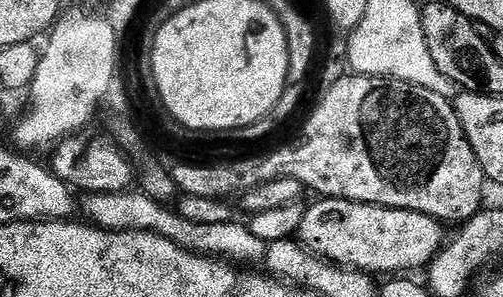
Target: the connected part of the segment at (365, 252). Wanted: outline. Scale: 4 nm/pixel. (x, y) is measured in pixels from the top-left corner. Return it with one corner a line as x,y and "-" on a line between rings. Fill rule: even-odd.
322,197
306,209
299,241
305,249
334,265
375,276
383,272
395,274
408,271
407,268
426,267
440,253
435,247
435,234
431,236
431,219
414,210
390,210
363,202
348,202
345,198

